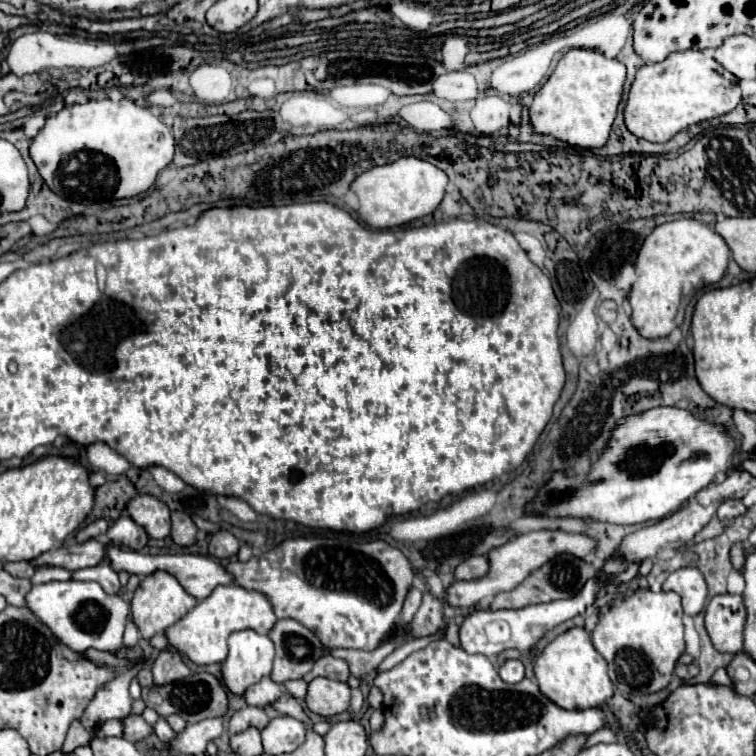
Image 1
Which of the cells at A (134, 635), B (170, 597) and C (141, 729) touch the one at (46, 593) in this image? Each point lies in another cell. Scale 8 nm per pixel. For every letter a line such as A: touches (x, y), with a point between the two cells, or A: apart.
A: touches (124, 630)
B: touches (129, 608)
C: apart

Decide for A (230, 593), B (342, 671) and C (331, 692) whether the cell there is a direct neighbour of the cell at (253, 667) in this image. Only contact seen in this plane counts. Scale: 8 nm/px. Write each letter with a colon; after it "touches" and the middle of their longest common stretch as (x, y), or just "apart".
A: touches (238, 630)
B: apart
C: apart

